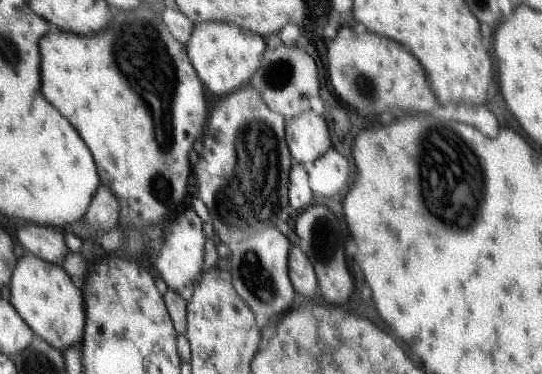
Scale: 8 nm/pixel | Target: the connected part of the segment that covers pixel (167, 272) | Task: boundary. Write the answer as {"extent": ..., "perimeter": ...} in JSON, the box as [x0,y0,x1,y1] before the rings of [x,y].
{"extent":[154,208,206,292],"perimeter":[[[189,208],[179,218],[173,219],[169,226],[166,226],[164,233],[165,243],[154,264],[159,276],[166,282],[168,290],[179,292],[187,286],[194,286],[203,272],[203,254],[205,254],[203,249],[206,239],[205,234],[203,234],[203,221],[193,208]]]}

